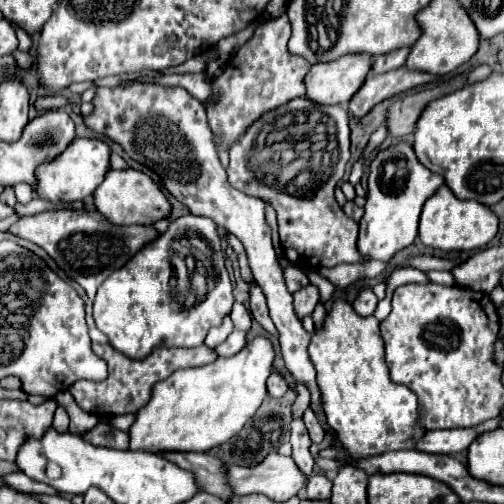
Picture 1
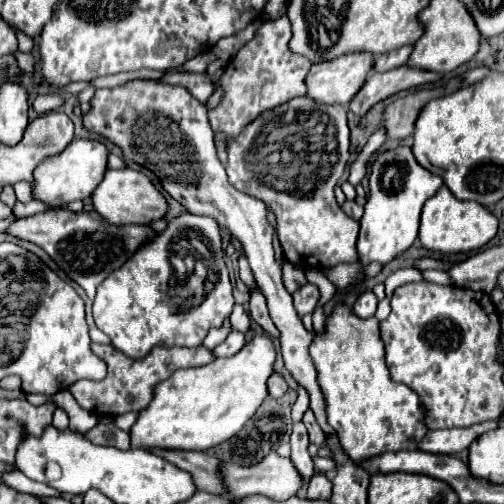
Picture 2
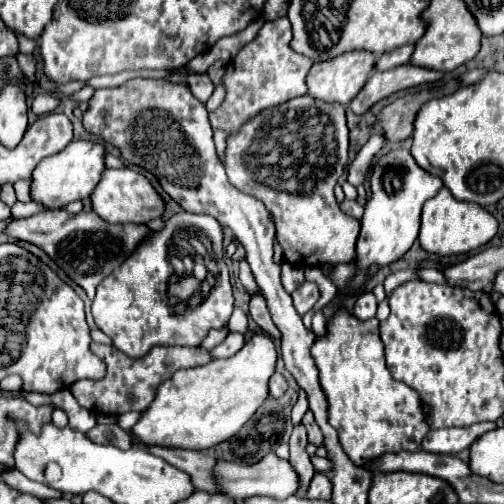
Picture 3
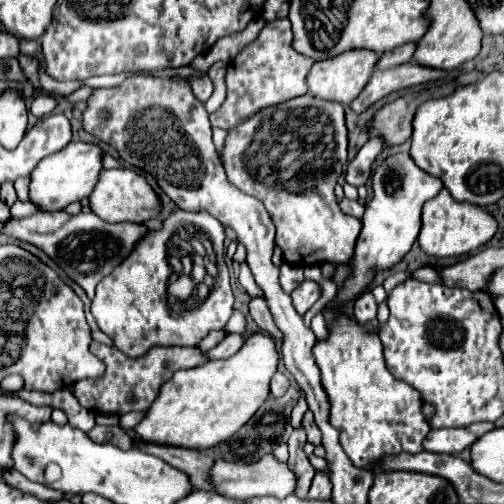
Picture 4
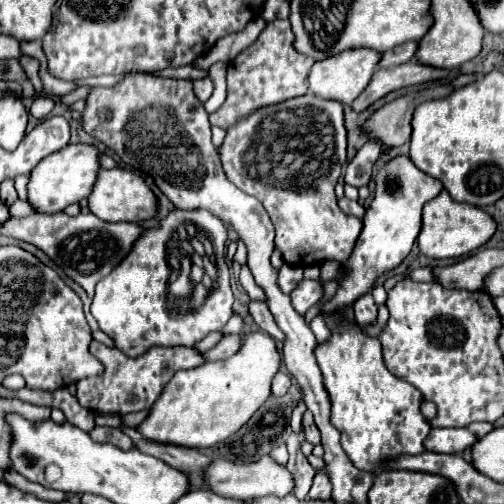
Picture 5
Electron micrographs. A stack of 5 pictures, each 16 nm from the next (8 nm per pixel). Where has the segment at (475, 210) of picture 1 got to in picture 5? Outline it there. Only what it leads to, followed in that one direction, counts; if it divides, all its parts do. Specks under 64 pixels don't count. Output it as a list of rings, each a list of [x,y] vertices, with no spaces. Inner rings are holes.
[[[442,190],[434,200],[424,204],[418,246],[430,258],[458,258],[484,246],[494,236],[494,232],[496,220],[486,210],[466,202],[456,202],[446,190]]]

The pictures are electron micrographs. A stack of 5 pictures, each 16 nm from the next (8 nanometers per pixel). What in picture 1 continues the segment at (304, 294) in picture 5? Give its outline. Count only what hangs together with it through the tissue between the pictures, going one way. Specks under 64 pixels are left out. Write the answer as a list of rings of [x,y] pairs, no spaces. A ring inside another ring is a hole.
[[[312,284],[308,288],[302,288],[302,290],[294,292],[294,310],[296,310],[296,316],[300,320],[304,320],[306,316],[310,316],[314,312],[318,300],[320,300],[318,288],[312,286]]]

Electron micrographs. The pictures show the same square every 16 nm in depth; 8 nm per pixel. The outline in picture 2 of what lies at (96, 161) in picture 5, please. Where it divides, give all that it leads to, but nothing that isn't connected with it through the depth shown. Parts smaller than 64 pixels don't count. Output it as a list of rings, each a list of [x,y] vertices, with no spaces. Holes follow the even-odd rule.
[[[72,140],[72,144],[68,144],[68,148],[64,152],[60,152],[58,156],[44,160],[38,168],[36,168],[36,182],[32,186],[34,196],[52,204],[52,206],[60,206],[60,204],[68,204],[74,200],[84,200],[86,196],[90,196],[96,188],[96,184],[100,184],[104,172],[108,170],[108,148],[104,142],[98,140]]]

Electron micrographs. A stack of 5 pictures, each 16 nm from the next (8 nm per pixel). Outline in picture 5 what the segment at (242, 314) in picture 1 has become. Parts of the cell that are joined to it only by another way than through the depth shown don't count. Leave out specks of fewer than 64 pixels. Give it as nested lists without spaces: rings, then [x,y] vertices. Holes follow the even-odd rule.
[[[236,312],[236,314],[228,320],[228,324],[222,328],[222,332],[224,332],[224,336],[228,336],[228,334],[240,334],[242,328],[244,328],[244,318],[242,318],[242,314]]]

